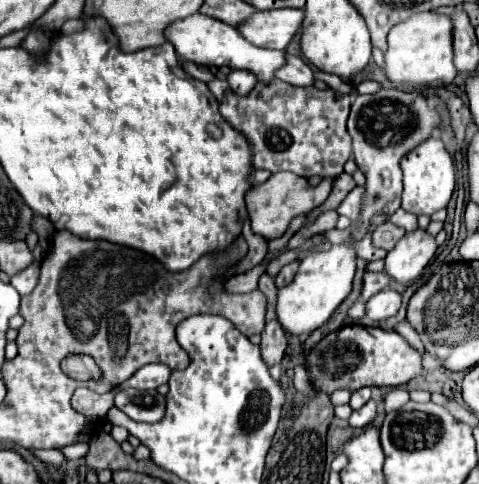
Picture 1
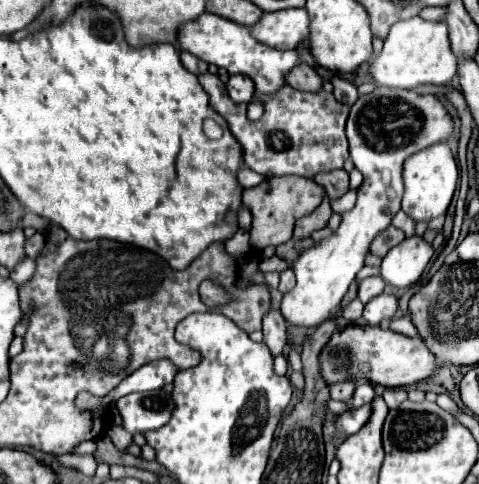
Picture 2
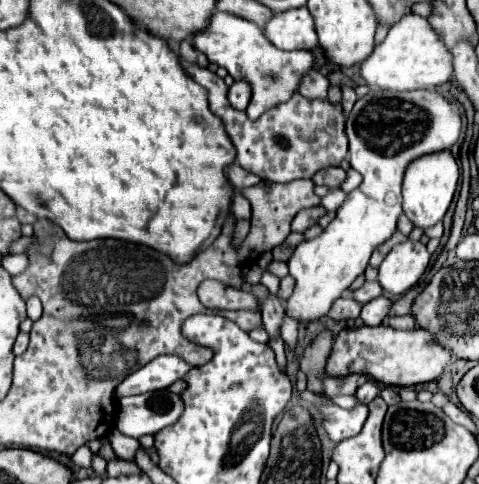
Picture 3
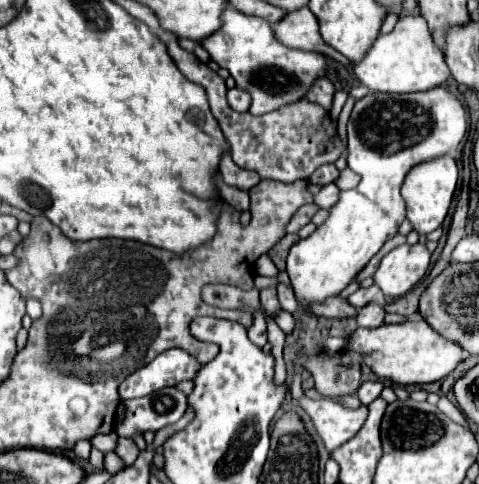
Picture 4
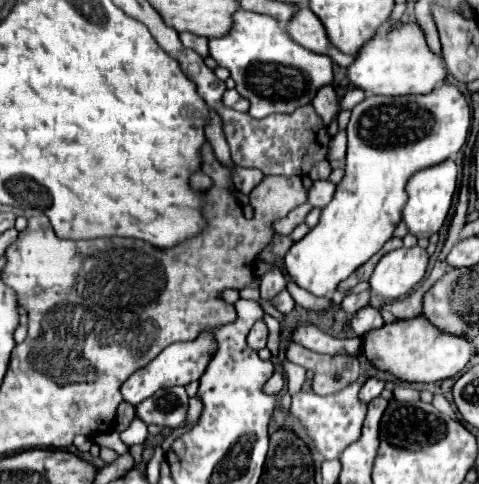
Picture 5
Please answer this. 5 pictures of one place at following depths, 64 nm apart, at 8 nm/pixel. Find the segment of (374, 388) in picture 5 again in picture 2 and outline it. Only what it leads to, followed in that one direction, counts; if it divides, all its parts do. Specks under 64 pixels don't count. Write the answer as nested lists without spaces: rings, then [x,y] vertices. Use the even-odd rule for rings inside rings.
[[[362,382],[356,386],[356,392],[352,396],[352,408],[360,408],[362,404],[368,404],[372,402],[372,398],[376,396],[374,392],[374,386],[370,382]]]

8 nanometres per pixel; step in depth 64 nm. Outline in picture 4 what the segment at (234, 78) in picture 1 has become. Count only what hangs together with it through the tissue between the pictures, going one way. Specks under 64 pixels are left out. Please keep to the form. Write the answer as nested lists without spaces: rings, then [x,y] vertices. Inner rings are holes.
[[[232,88],[232,90],[228,90],[228,104],[230,104],[236,112],[248,112],[250,96],[248,96],[248,92],[246,92],[246,90]]]

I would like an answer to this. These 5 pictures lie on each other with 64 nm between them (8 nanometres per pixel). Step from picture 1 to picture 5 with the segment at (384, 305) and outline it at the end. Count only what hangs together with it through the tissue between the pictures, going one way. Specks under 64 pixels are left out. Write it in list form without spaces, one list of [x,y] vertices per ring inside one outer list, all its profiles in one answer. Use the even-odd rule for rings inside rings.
[[[366,306],[360,312],[356,312],[356,316],[352,318],[350,326],[352,326],[352,330],[354,330],[356,336],[362,336],[368,330],[374,330],[374,328],[384,326],[384,320],[382,320],[382,314],[380,314],[378,308]]]

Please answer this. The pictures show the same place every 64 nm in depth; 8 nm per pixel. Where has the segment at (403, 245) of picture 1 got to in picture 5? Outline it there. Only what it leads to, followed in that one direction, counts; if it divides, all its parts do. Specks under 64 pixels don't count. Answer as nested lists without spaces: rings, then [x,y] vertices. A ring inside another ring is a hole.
[[[398,248],[382,256],[374,274],[370,276],[372,292],[384,296],[384,300],[396,300],[406,296],[426,274],[428,254],[424,248]]]

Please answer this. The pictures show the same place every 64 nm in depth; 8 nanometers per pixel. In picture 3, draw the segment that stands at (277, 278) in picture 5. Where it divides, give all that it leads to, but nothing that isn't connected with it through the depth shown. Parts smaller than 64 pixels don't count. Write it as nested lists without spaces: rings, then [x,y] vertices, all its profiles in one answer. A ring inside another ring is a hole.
[[[270,294],[268,300],[264,300],[264,308],[262,308],[262,326],[266,328],[270,340],[280,338],[282,320],[284,320],[284,306],[278,300],[278,296]]]

